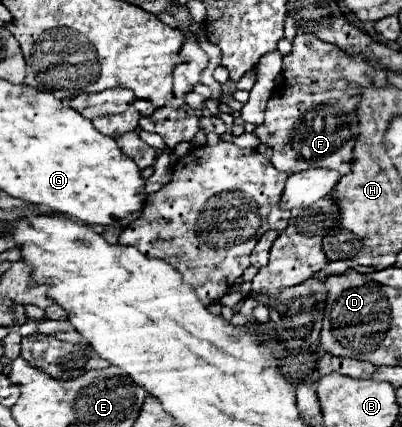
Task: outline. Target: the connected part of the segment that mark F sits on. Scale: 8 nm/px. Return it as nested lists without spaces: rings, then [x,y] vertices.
[[[298,32],[292,52],[284,56],[282,64],[282,76],[286,82],[282,82],[276,90],[282,90],[284,102],[282,104],[272,104],[266,108],[266,120],[256,126],[254,134],[258,140],[274,150],[272,154],[272,164],[278,170],[286,172],[298,172],[306,168],[330,168],[340,174],[350,172],[350,162],[352,162],[352,144],[354,138],[358,136],[358,118],[356,118],[356,106],[360,100],[362,86],[386,86],[386,74],[378,68],[372,68],[364,62],[364,56],[350,56],[348,52],[342,52],[338,46],[322,42],[310,34]]]

